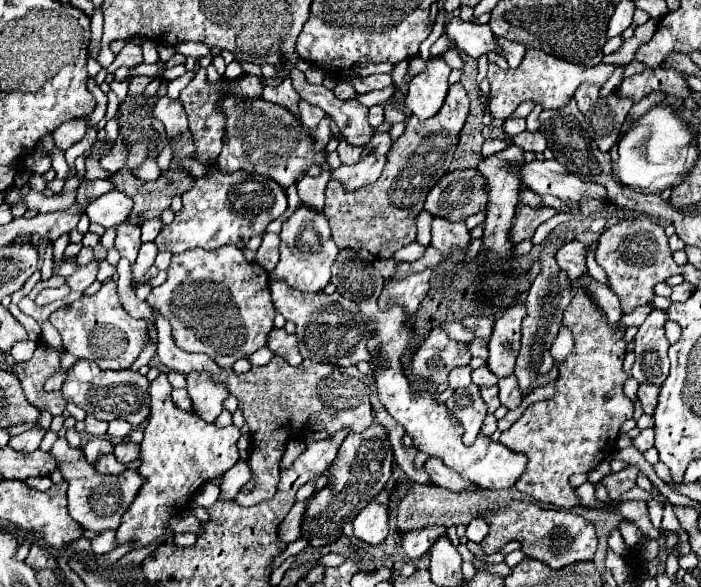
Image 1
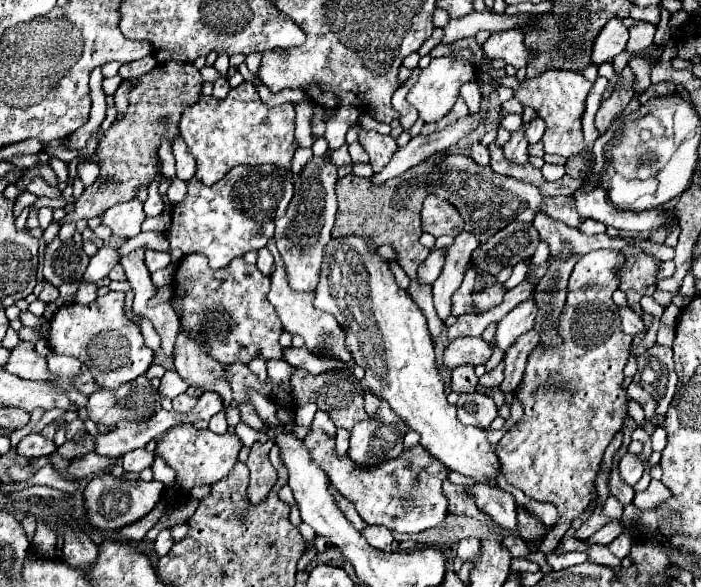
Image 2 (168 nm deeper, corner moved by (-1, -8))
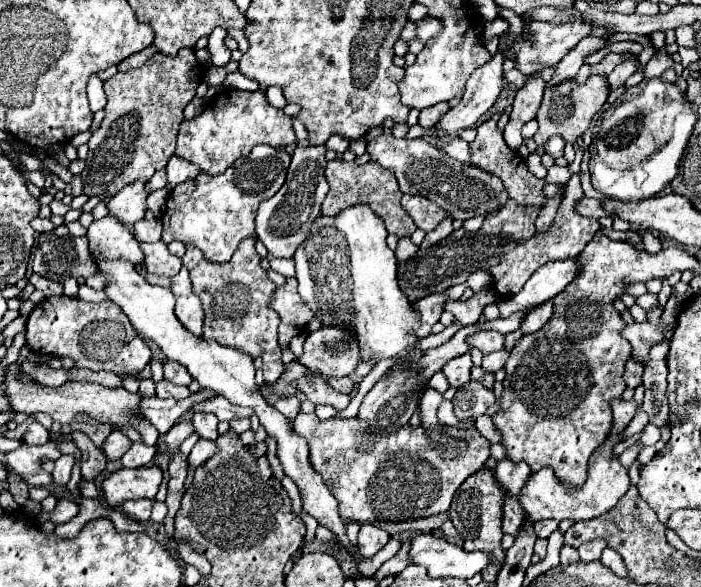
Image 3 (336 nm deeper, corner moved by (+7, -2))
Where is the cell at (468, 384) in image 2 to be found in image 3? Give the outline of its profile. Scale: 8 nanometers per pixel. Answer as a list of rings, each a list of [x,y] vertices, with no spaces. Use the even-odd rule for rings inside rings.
[[[470,354],[458,356],[456,360],[450,360],[442,368],[442,372],[446,374],[450,386],[454,386],[454,388],[460,388],[462,384],[466,384],[470,380],[470,370],[472,370],[472,358],[470,358]]]

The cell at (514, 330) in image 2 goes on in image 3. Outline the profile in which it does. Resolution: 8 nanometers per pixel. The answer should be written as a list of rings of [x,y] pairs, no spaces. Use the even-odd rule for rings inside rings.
[[[578,256],[570,260],[560,260],[560,262],[548,262],[542,268],[534,272],[534,276],[524,284],[522,292],[510,298],[500,298],[496,304],[500,306],[500,314],[506,318],[514,312],[524,312],[532,310],[538,304],[554,298],[560,294],[578,274],[580,264]]]

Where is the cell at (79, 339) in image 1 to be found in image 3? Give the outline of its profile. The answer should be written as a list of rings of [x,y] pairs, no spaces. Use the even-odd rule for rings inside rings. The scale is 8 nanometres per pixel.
[[[50,296],[36,304],[26,322],[26,344],[38,352],[56,358],[70,356],[76,362],[76,368],[90,370],[108,370],[116,374],[140,372],[152,360],[148,344],[134,332],[126,314],[118,304],[104,300],[96,304],[82,302],[68,296]]]

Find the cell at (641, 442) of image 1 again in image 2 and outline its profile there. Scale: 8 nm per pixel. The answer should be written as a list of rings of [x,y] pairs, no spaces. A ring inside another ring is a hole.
[[[628,452],[628,454],[622,456],[618,470],[620,470],[620,476],[626,480],[626,484],[634,486],[644,474],[644,460],[640,458],[640,454],[630,454]]]

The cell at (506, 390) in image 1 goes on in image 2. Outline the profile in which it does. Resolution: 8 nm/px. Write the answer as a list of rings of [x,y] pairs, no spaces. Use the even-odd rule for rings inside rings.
[[[534,330],[526,332],[524,336],[520,336],[516,340],[516,344],[508,350],[506,358],[504,358],[504,364],[506,364],[506,370],[504,370],[504,382],[500,384],[500,390],[504,394],[510,394],[514,392],[514,388],[518,386],[518,382],[522,380],[522,374],[524,374],[524,366],[526,366],[526,358],[530,354],[530,350],[538,344],[538,334]]]

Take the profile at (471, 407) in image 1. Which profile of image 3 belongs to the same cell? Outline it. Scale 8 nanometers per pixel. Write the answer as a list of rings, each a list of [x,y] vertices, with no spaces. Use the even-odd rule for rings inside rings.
[[[470,380],[468,384],[462,384],[454,398],[452,398],[452,404],[454,404],[454,414],[458,420],[464,420],[464,418],[478,418],[482,414],[488,412],[488,408],[496,402],[494,398],[494,392],[484,388],[480,382],[476,380]]]

